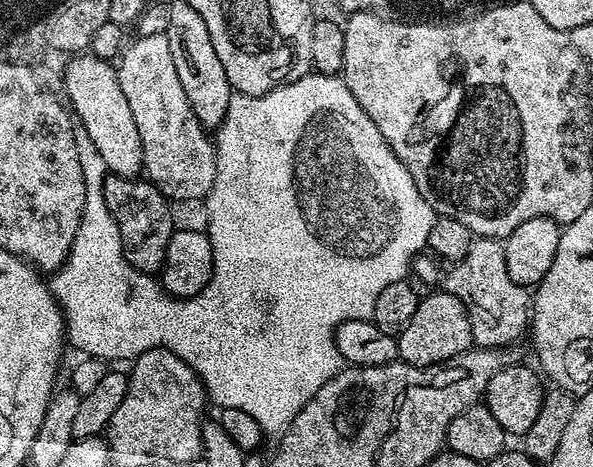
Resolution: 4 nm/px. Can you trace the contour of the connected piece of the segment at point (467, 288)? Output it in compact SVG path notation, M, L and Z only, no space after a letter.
M486 240L473 241L472 248L464 255L462 263L459 263L456 269L456 280L461 287L461 293L464 298L468 298L468 302L472 302L472 314L468 319L473 343L480 348L512 346L515 338L523 330L525 333L529 325L530 294L525 287L510 280L510 272L506 272L503 249Z

